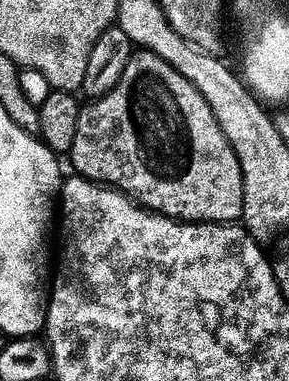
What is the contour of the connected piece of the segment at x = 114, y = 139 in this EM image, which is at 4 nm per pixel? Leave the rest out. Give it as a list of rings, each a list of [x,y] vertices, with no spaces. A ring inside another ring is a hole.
[[[147,51],[133,52],[121,81],[104,97],[95,98],[80,110],[78,135],[70,160],[77,174],[98,185],[117,189],[137,205],[171,221],[227,225],[244,216],[244,180],[238,155],[226,139],[210,103],[170,63]]]

